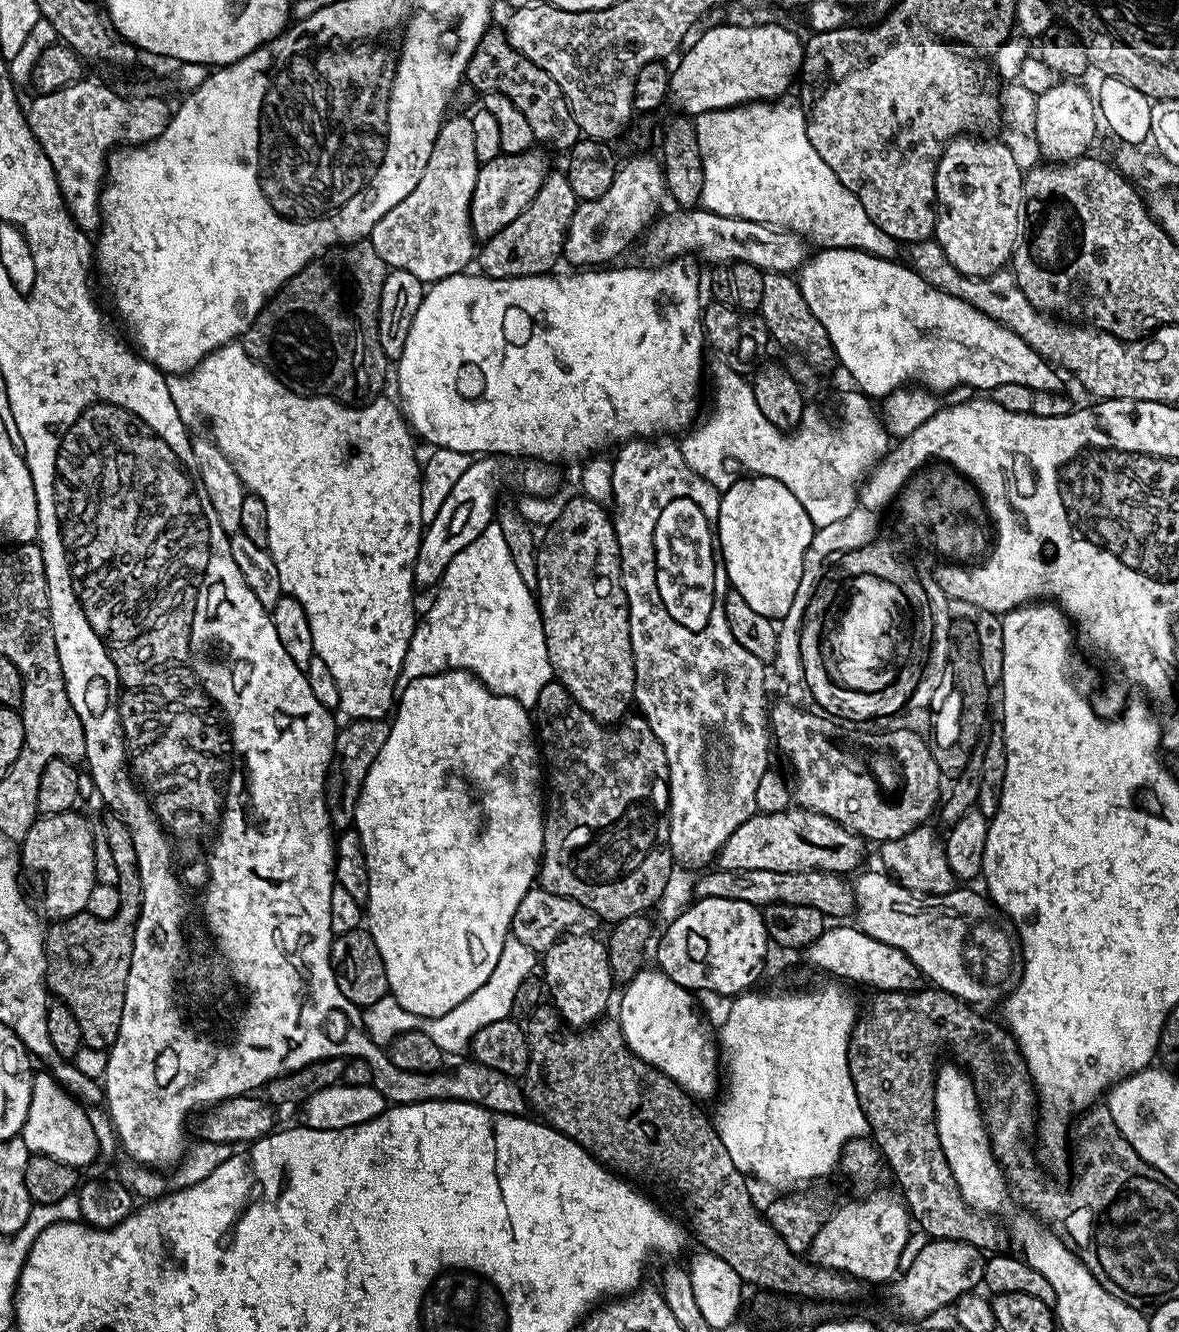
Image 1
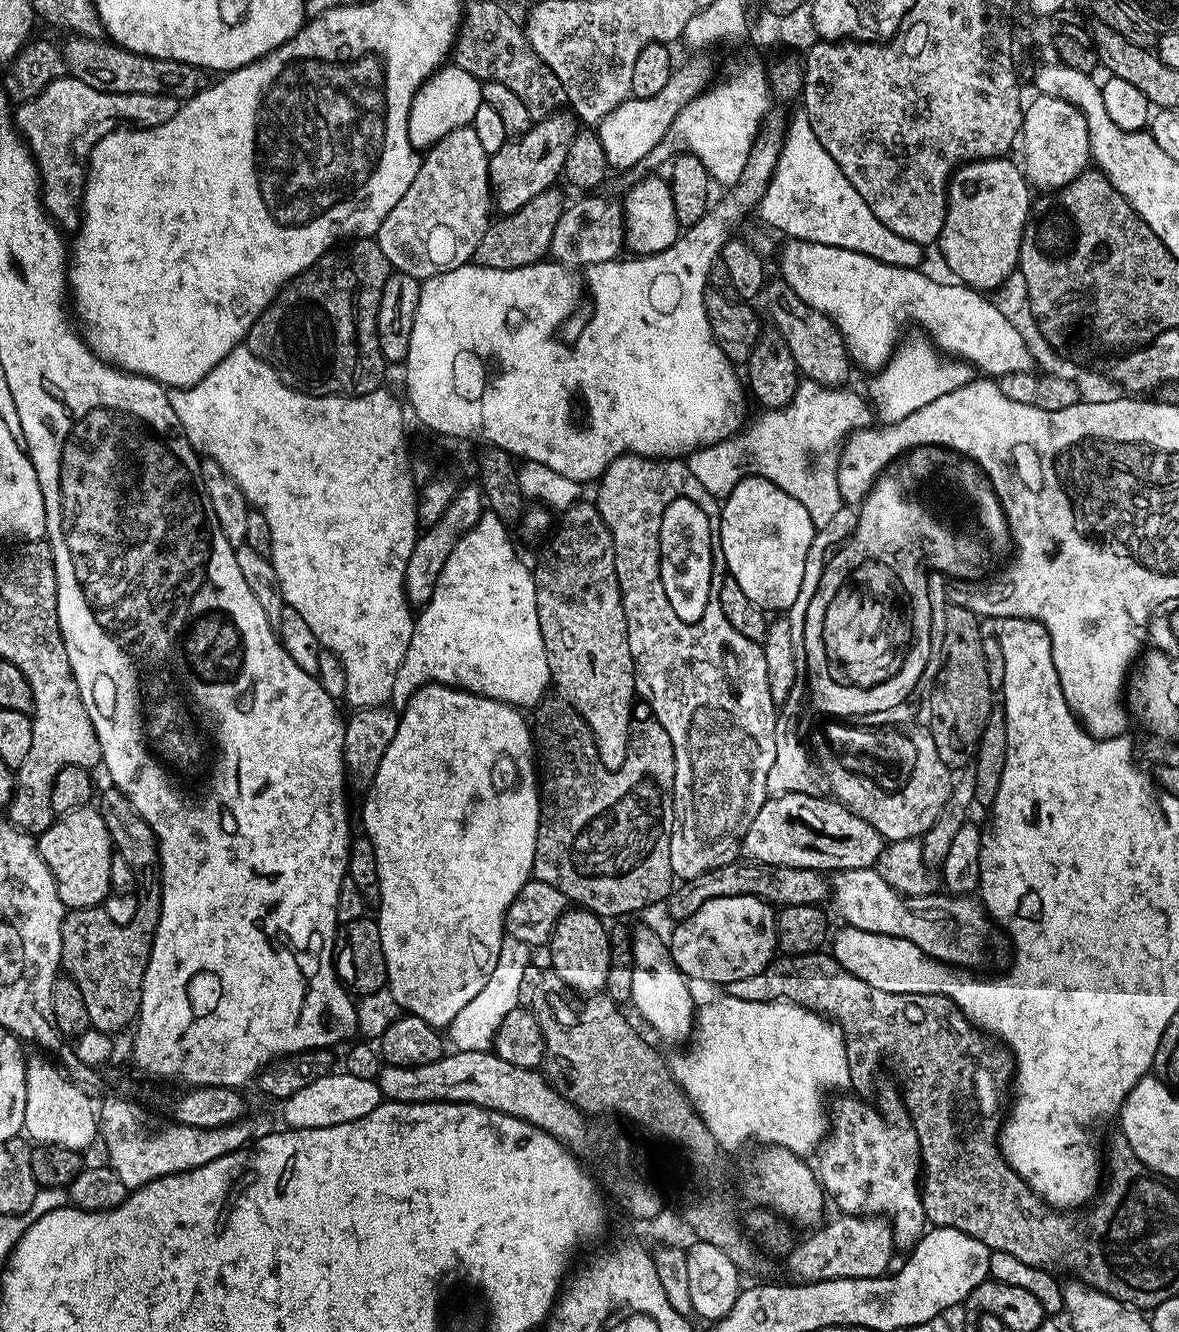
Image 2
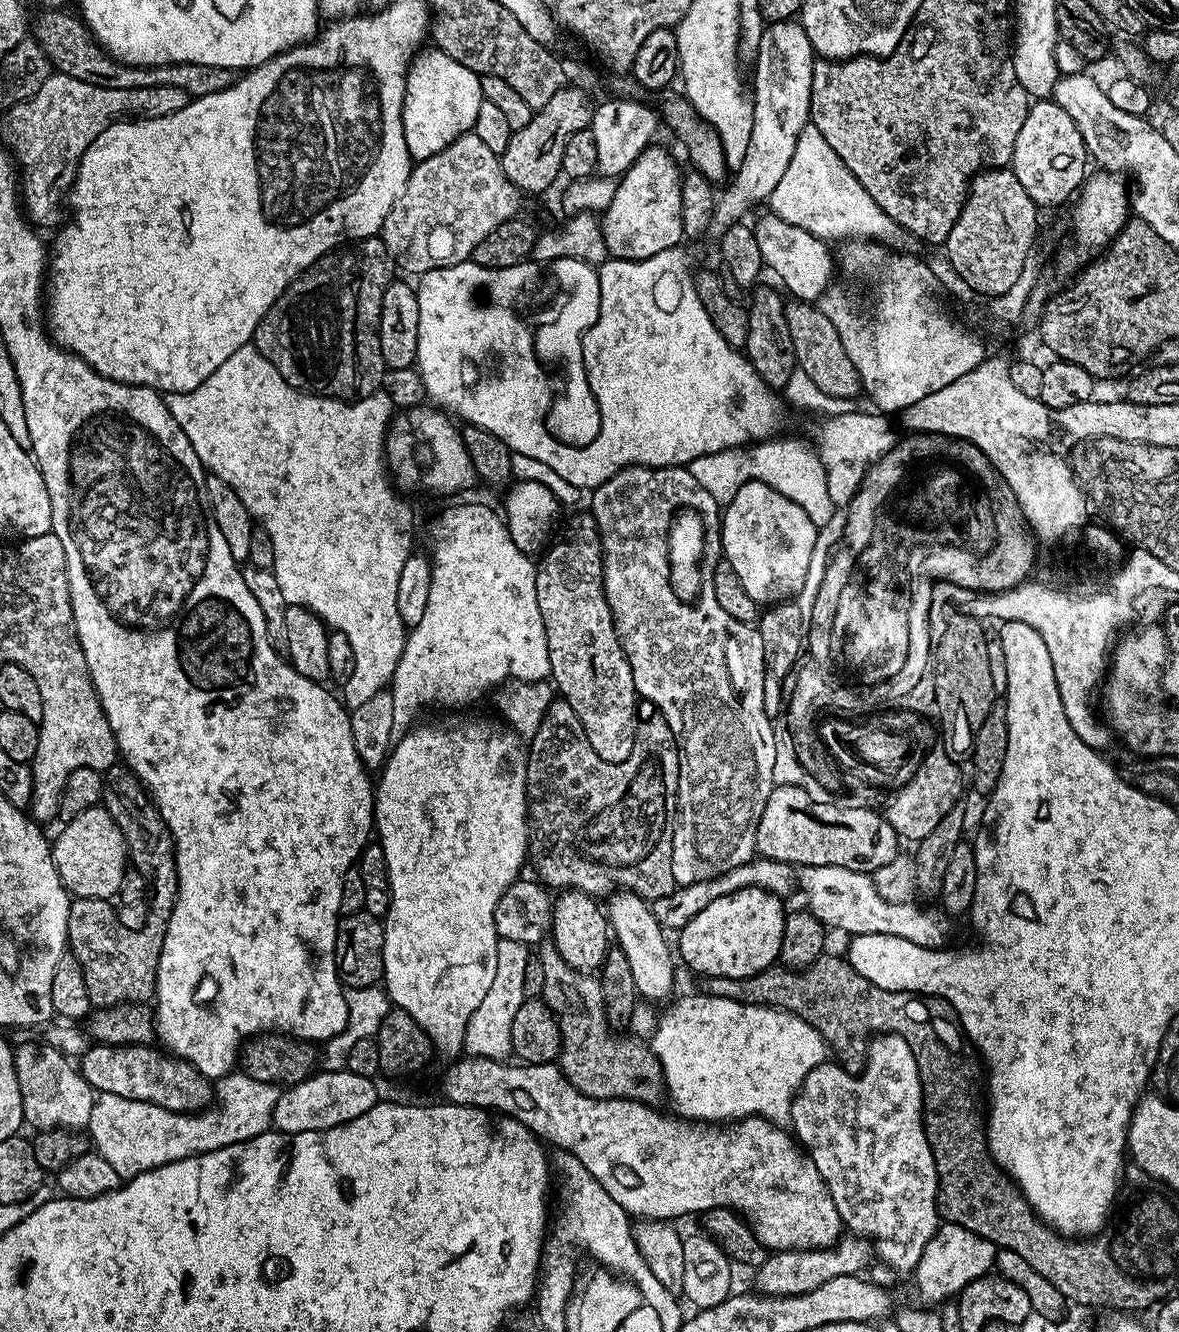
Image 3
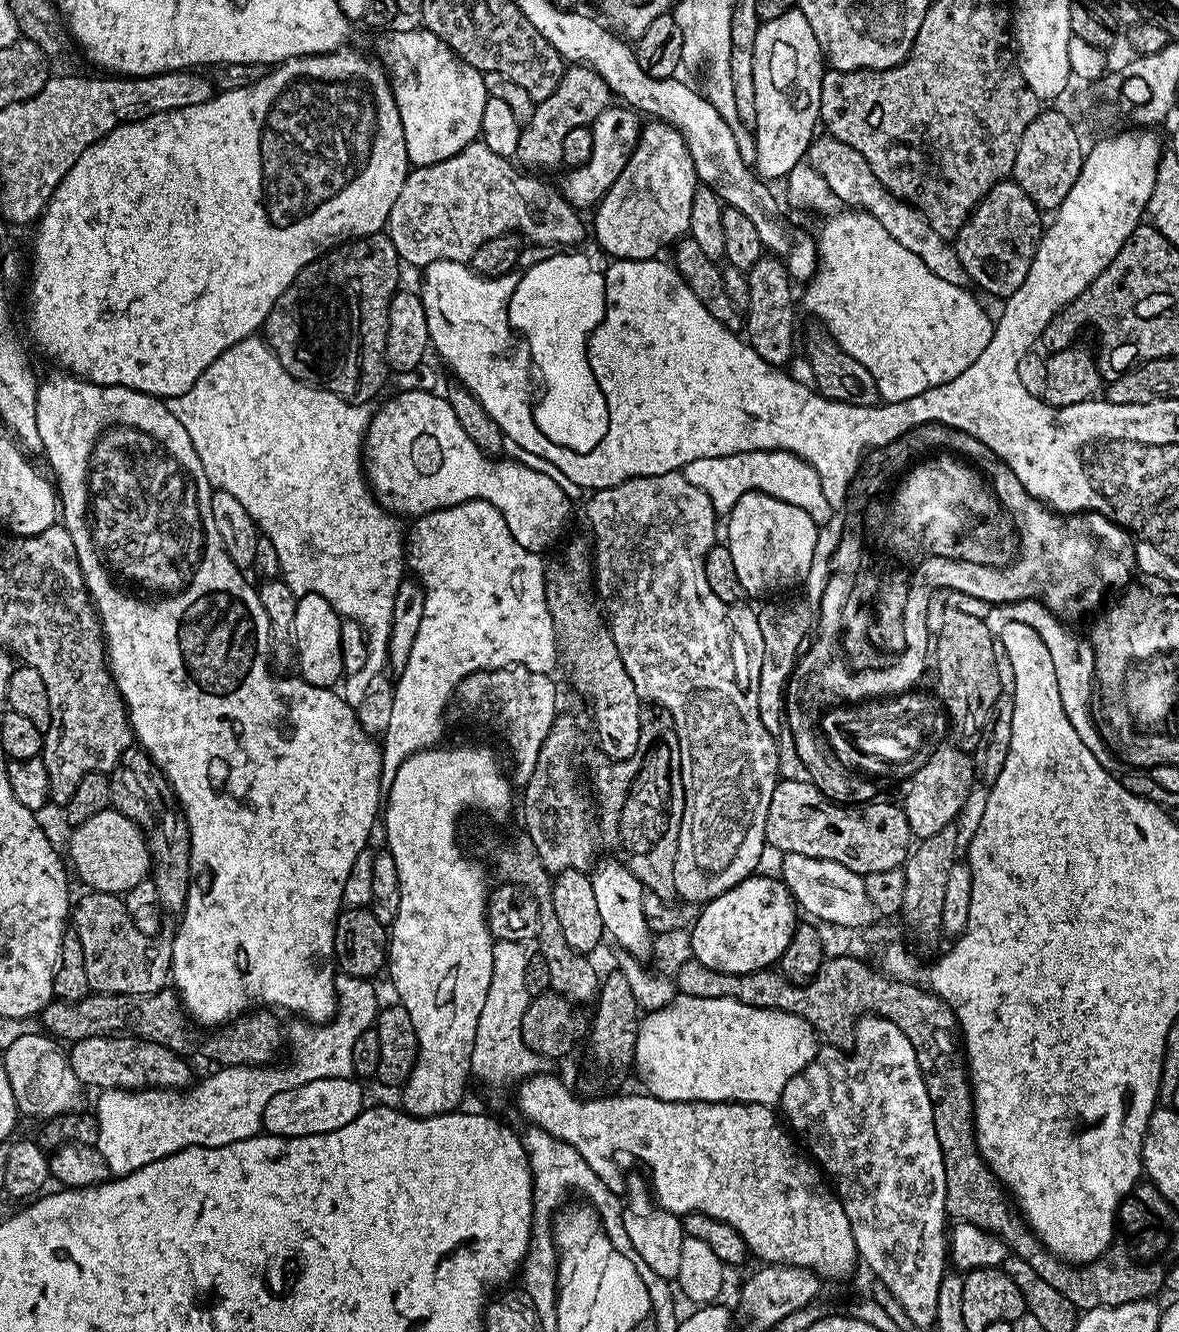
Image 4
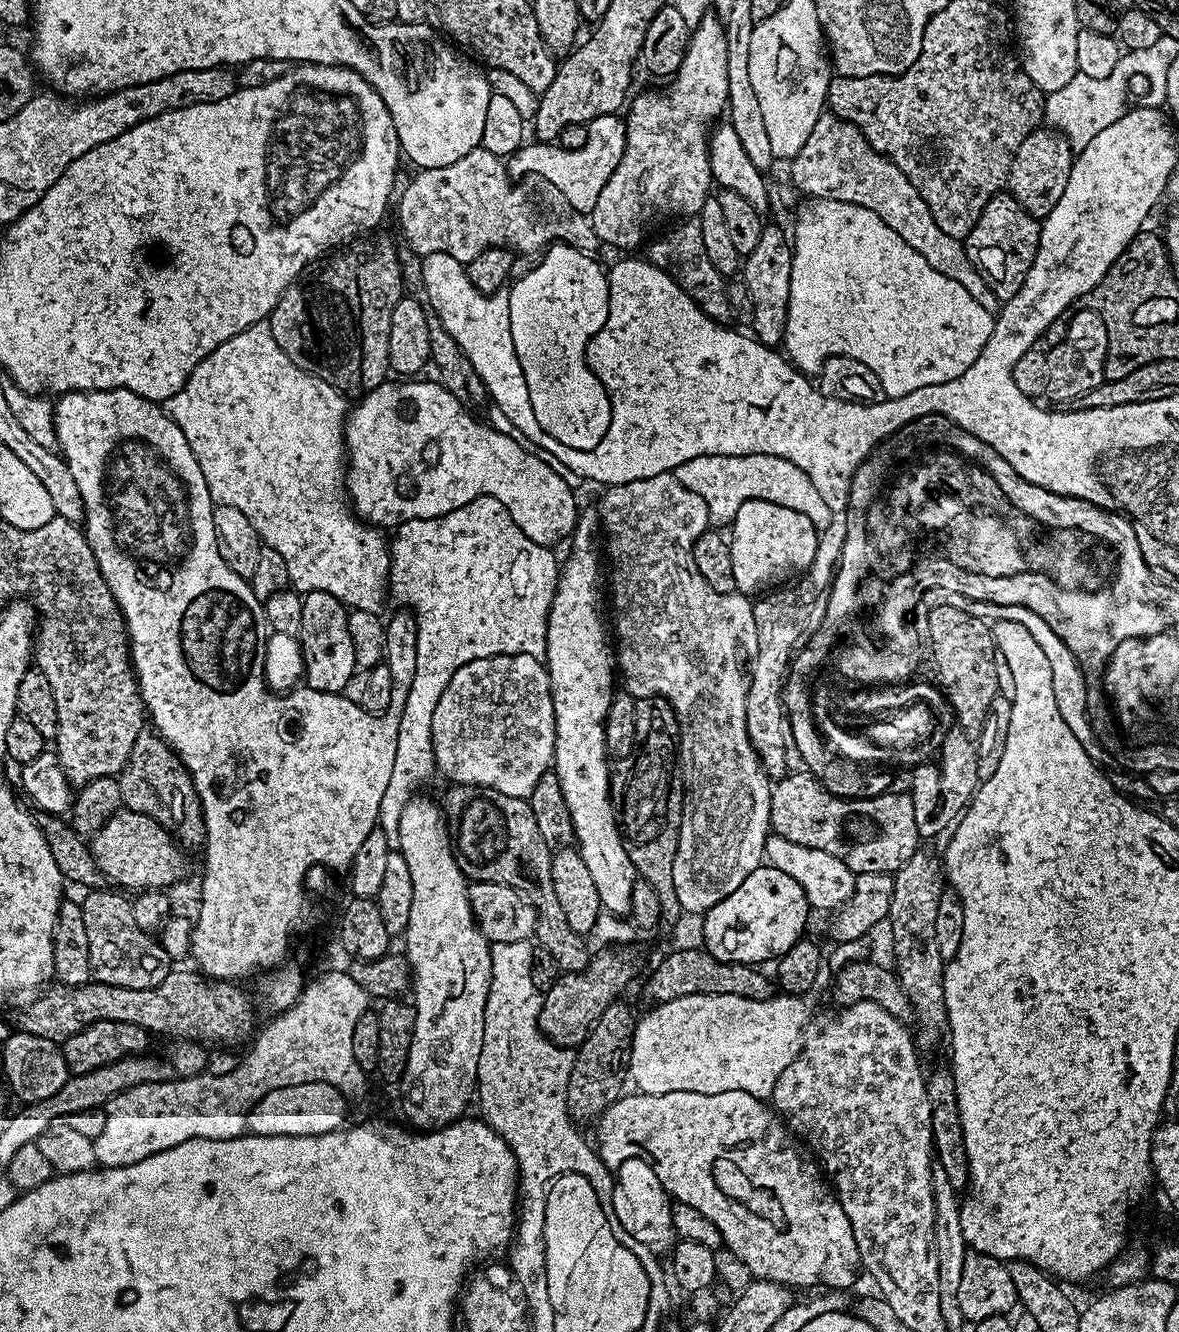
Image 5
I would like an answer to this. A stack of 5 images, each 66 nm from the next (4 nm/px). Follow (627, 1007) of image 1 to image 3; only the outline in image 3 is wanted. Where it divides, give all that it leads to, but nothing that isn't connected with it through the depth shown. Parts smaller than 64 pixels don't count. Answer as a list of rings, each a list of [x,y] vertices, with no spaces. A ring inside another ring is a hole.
[[[616,890],[607,897],[606,915],[611,935],[615,943],[626,954],[630,962],[630,970],[634,974],[637,993],[648,1000],[664,1000],[672,992],[672,979],[676,976],[676,968],[672,965],[674,952],[668,949],[665,929],[654,918],[649,901],[643,900],[636,892]]]

